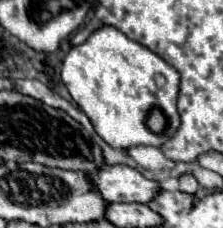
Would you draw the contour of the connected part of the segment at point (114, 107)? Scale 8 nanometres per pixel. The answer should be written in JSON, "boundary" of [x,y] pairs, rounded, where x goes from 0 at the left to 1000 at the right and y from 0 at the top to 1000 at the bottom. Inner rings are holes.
{"boundary":[[[507,114],[426,132],[390,184],[318,211],[283,263],[274,342],[318,430],[399,509],[426,579],[507,649],[713,649],[803,570],[803,316],[722,246],[570,167]],[[704,333],[731,333],[731,360],[704,360]],[[686,482],[713,482],[740,509],[740,561],[722,588],[695,588],[659,553]]]}

